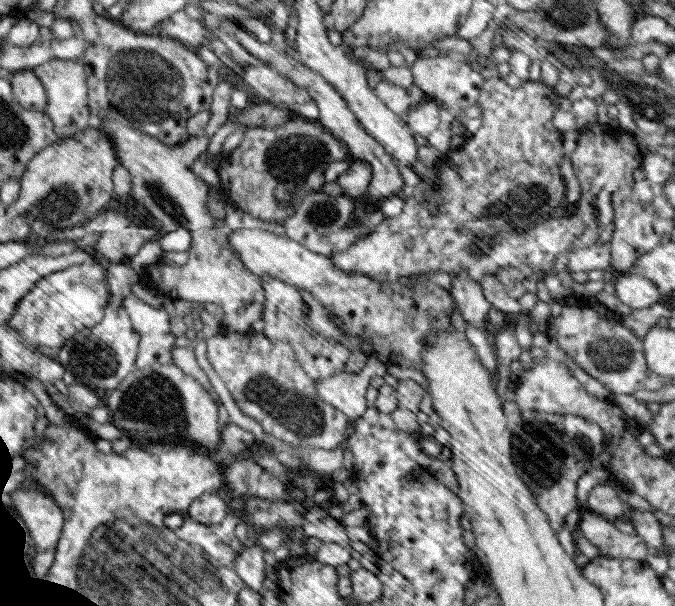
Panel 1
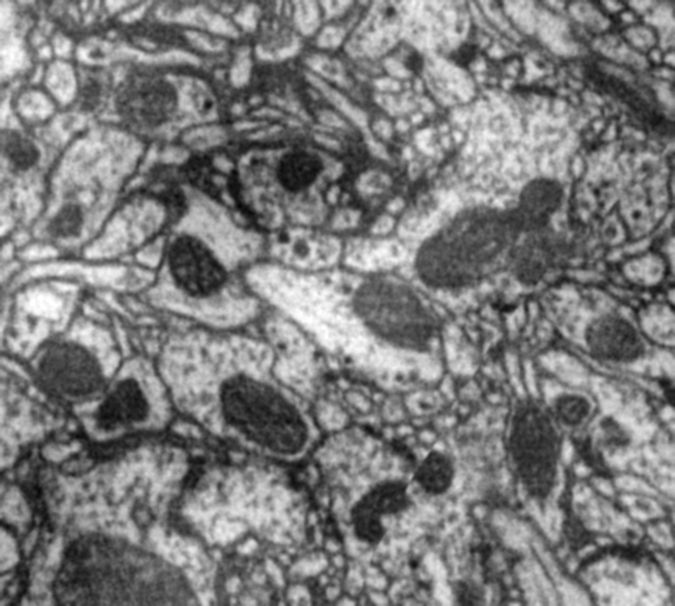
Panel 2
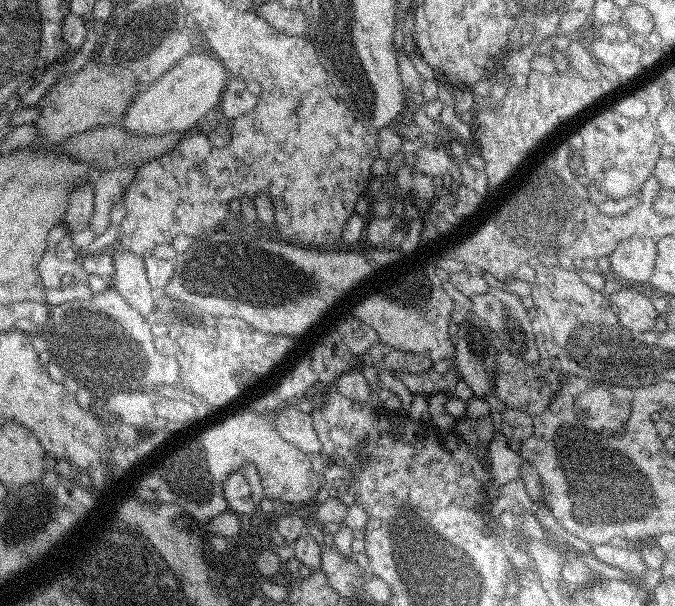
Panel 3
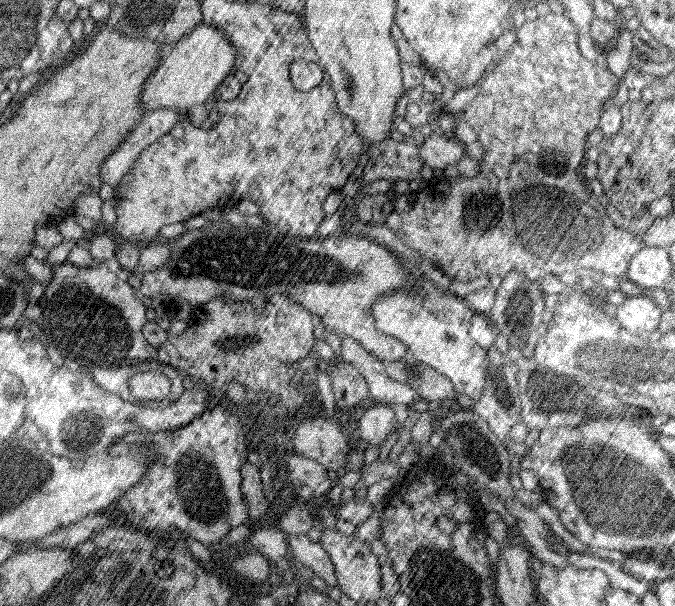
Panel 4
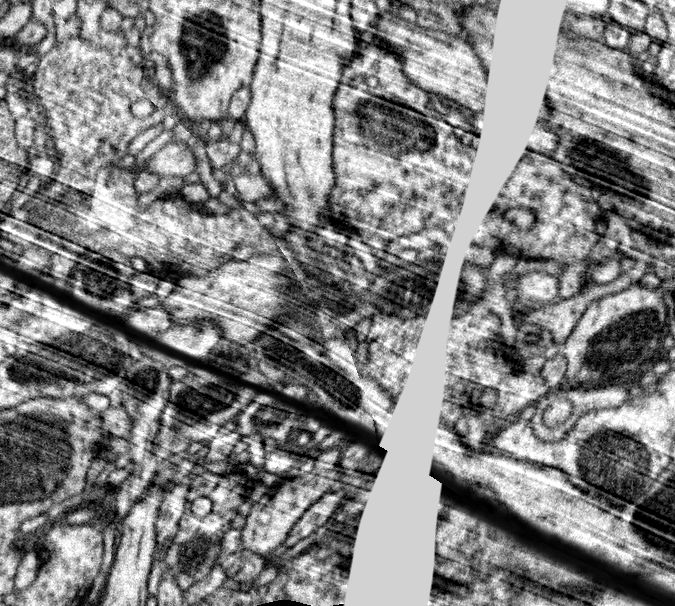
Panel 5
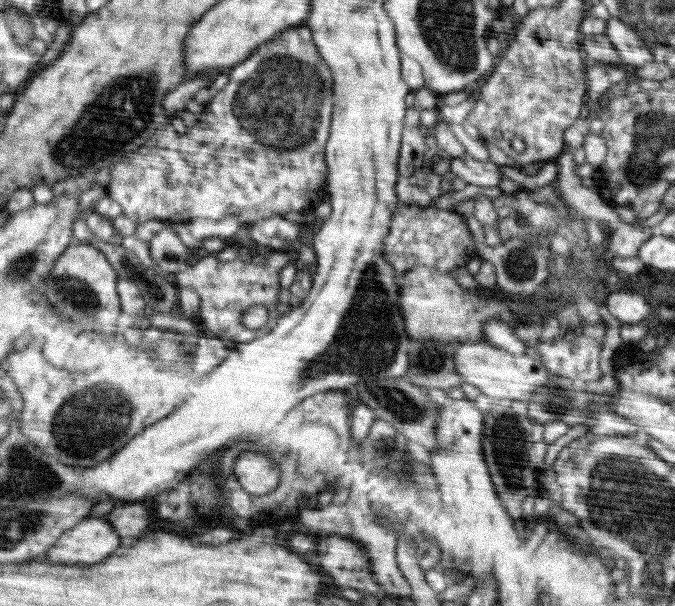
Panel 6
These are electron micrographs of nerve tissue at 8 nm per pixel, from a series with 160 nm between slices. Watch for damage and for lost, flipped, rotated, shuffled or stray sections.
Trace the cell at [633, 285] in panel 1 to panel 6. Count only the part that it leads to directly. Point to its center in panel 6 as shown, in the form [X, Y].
[662, 252]

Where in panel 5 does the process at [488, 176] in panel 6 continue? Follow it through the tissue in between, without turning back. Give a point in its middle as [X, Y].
[175, 160]

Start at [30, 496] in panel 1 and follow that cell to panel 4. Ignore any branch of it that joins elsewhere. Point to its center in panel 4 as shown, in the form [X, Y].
[5, 401]

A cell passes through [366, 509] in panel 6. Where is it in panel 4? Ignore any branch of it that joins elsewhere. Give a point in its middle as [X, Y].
[357, 568]

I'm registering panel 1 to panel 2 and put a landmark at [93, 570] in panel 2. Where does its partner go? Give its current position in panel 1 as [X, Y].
[119, 552]

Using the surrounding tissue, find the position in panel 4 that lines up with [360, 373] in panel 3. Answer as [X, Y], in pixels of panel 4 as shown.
[378, 395]

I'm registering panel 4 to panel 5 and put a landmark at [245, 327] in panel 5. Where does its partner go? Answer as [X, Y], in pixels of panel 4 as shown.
[405, 331]

